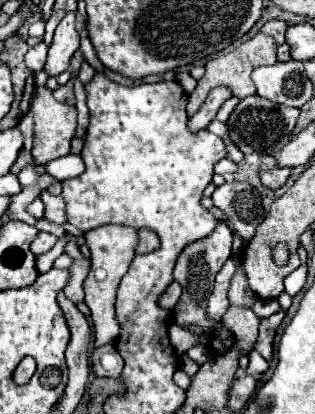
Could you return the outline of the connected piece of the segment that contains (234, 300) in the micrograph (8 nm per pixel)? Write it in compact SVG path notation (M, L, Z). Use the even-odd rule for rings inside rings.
M248 241L242 245L242 249L238 253L232 255L232 259L236 261L236 273L232 277L232 283L230 283L230 291L228 291L228 299L230 299L230 305L242 305L242 307L252 307L254 301L256 301L256 295L252 295L252 289L248 287L248 279L246 279L246 273L244 273L244 267L242 267L242 251L246 249Z

